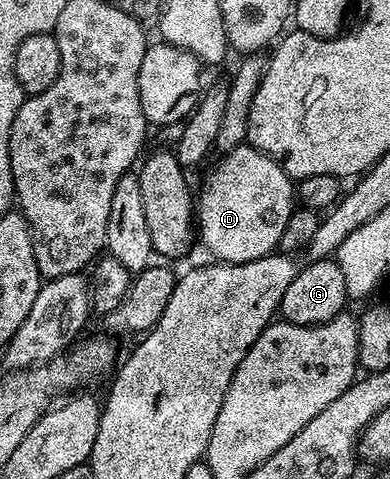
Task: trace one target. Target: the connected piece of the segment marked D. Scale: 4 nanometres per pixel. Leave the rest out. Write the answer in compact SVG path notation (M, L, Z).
M248 143L224 153L220 159L210 170L201 196L199 192L195 200L195 220L199 225L199 232L201 228L201 240L207 251L214 252L218 261L227 264L242 264L268 256L280 245L283 230L295 210L294 181L266 152L261 152Z

